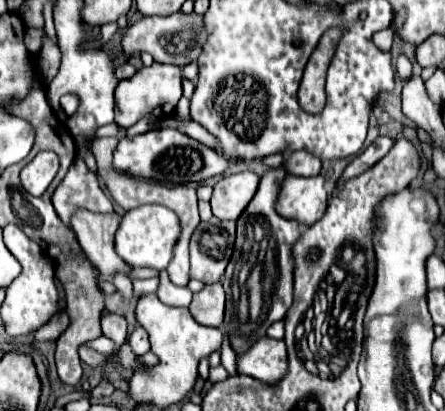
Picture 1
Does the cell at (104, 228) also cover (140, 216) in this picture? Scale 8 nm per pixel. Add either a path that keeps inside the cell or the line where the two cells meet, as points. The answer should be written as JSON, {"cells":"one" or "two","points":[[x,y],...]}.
{"cells":"two","points":[[121,213],[122,219],[115,235],[115,249],[117,255],[122,257],[129,265],[132,265],[132,268]]}

